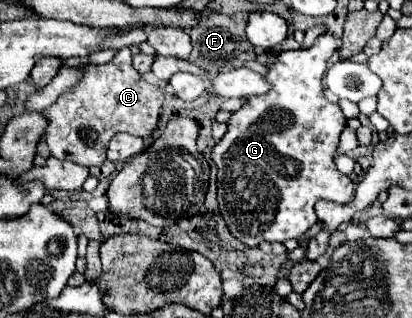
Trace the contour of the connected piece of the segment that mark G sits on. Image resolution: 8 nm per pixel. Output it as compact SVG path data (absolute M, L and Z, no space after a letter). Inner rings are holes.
M325 32L325 34L321 34L321 36L313 42L311 48L281 52L281 54L275 58L275 64L273 64L273 68L269 70L269 74L265 76L267 82L273 84L273 88L271 88L267 94L263 94L263 96L251 96L245 106L241 106L237 112L233 112L233 116L231 116L229 122L227 122L227 126L229 126L229 128L227 128L227 134L217 142L217 146L215 146L213 152L211 152L211 158L215 160L215 164L217 164L217 168L219 168L219 172L217 172L217 200L219 200L219 210L221 210L223 218L225 218L231 234L233 234L237 240L241 240L243 244L247 244L247 246L259 246L259 244L261 244L261 238L267 240L267 242L285 242L285 240L289 240L289 238L303 238L303 234L317 222L315 204L317 204L319 200L327 200L327 202L351 202L351 198L353 198L355 184L351 182L349 176L339 174L337 168L335 168L335 164L333 164L333 156L335 156L335 152L337 152L337 148L339 148L339 136L341 136L341 132L347 128L347 118L343 116L343 112L341 112L341 108L339 108L337 104L331 104L329 100L325 100L325 96L323 96L323 86L321 86L323 74L325 74L325 70L327 70L327 60L335 54L337 42L339 42L337 36L333 36L331 32Z

